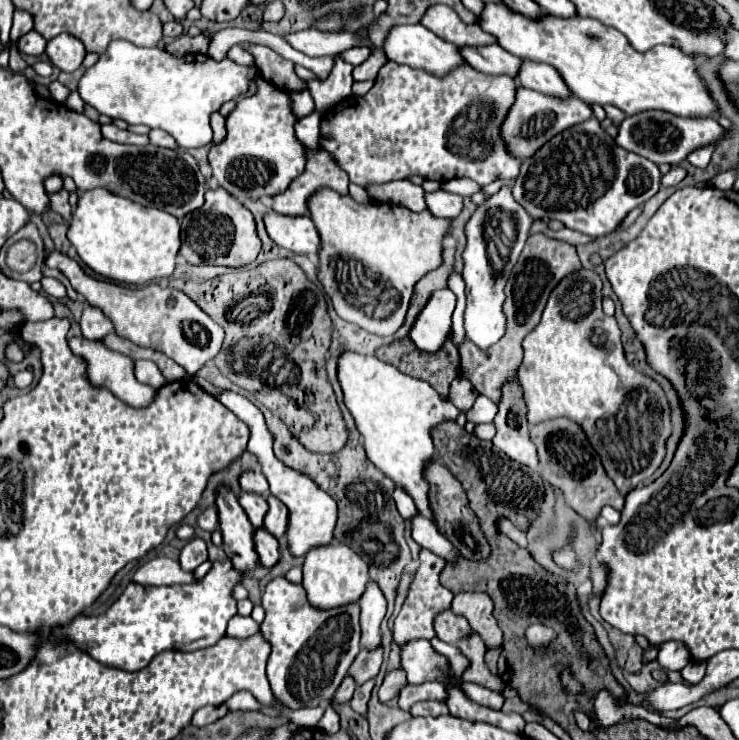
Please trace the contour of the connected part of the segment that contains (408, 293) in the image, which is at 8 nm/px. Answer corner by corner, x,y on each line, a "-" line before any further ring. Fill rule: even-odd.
322,188
318,190
310,200
308,200
308,210
310,216
322,236
322,252
320,252
320,268
318,268
318,280
322,282
326,294
330,296
334,310
340,318
364,328
370,334
376,336
394,336
398,332
398,328
404,324
412,294
414,294
414,286
418,284
420,278
424,278
428,272
436,270
442,266
442,238
450,232
450,224
452,220
448,218
438,218
434,216
428,208
422,212
412,212
404,206
396,206
396,204
358,204
354,202
350,196
338,196
336,192
332,192
330,188
-
362,264
362,268
366,268
366,274
374,278
374,282
384,282
390,288
392,294
392,302
388,310
386,308
376,308
372,314
364,312
364,300
358,302
358,270
356,266

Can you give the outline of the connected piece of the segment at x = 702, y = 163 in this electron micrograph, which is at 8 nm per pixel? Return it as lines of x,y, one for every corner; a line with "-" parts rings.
700,148
700,150
696,150
696,152
692,152
690,156
688,156
688,162
692,164
692,166
696,166
696,168
706,168
708,164
710,164
710,156
712,156
712,148

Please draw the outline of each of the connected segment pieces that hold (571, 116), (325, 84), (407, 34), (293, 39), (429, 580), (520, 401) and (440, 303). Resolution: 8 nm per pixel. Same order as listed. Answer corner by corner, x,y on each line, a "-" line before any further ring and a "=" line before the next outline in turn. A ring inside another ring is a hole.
516,86
516,100
510,106
504,122
500,124
500,138
514,158
528,160
530,156
534,156
534,152
538,152
538,148
542,148
556,134
588,118
592,118
590,106
576,96
570,96
570,100
554,100
552,96
542,96
540,92
534,92
530,88
=
334,56
334,60
336,60
336,64
334,64
334,68
326,80
308,84
316,112
320,112
320,114
328,112
332,106
336,106
338,102
342,102
346,96
352,94
350,86
354,82
352,80
352,68
354,66
344,62
338,56
=
410,24
410,26
396,26
394,30
390,30
386,44
384,44
384,52
388,56
388,60
394,60
398,64
408,64
412,68
422,68
434,76
448,76
452,70
466,66
468,62
462,58
460,48
456,44
450,44
442,38
438,38
434,32
430,32
428,28
424,28
422,24
=
302,30
302,32
292,32
284,36
286,42
290,42
296,50
308,54
308,56
334,56
337,53
351,49
353,47
367,46
370,48
370,39
358,39
358,36
350,32
320,32
320,30
=
422,550
420,552
420,566
416,570
416,576
410,584
410,592
406,596
406,602
400,610
400,614
396,616
394,620
394,628
392,628
392,634
394,634
394,642
402,648
406,646
410,640
418,640
418,638
426,638
426,640
432,640
436,638
436,634
430,634
434,632
434,618
444,612
446,608
450,608
450,602
452,602
452,592
446,590
438,576
442,572
442,568
446,566
446,562
440,558
440,556
434,556
432,552
426,552
=
518,376
514,380
508,380
502,386
502,398
498,404
498,414
494,418
496,436
492,438
492,444
502,450
512,460
538,470
538,454
530,440
530,426
526,420
526,402
524,402
524,390
518,382
=
444,288
440,292
434,292
434,296
420,312
414,328
410,330
410,340
424,352
442,350
452,332
454,306
456,296
452,290

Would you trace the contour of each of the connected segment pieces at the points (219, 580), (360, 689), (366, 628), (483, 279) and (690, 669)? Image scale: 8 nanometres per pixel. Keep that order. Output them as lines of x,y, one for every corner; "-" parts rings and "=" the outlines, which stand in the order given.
215,562
212,570
202,578
200,582
186,585
171,586
142,586
136,582
130,582
124,594
100,616
78,616
70,626
56,630
56,640
70,638
76,646
86,650
92,658
106,666
116,666
120,670
140,670
144,668
156,654
164,650
200,650
208,648
210,644
216,644
224,632
228,620
236,614
236,600
232,598
232,588
240,580
240,572
234,572
234,566
228,562
=
368,680
368,682
360,684
360,686
356,686
354,696
352,696
352,700
350,700
350,706
352,706
354,712
366,714
366,704
368,704
368,700
370,700
372,686
374,686
374,680
=
370,580
364,594
360,596
360,626
362,626
362,648
376,648
380,644
380,622
386,614
386,598
378,584
=
502,188
492,194
482,206
476,208
470,222
466,224
468,244
464,250
464,272
466,282
466,310
464,310
464,330
466,338
474,342
480,350
488,350
496,344
506,330
504,306
504,286
510,272
524,248
528,238
528,228
534,218
530,218
520,204
514,202
510,188
=
690,660
690,662
680,670
680,674
682,674
682,678
684,678
688,684
698,684
700,678
704,676
704,670
706,670
706,662
694,662
694,660

